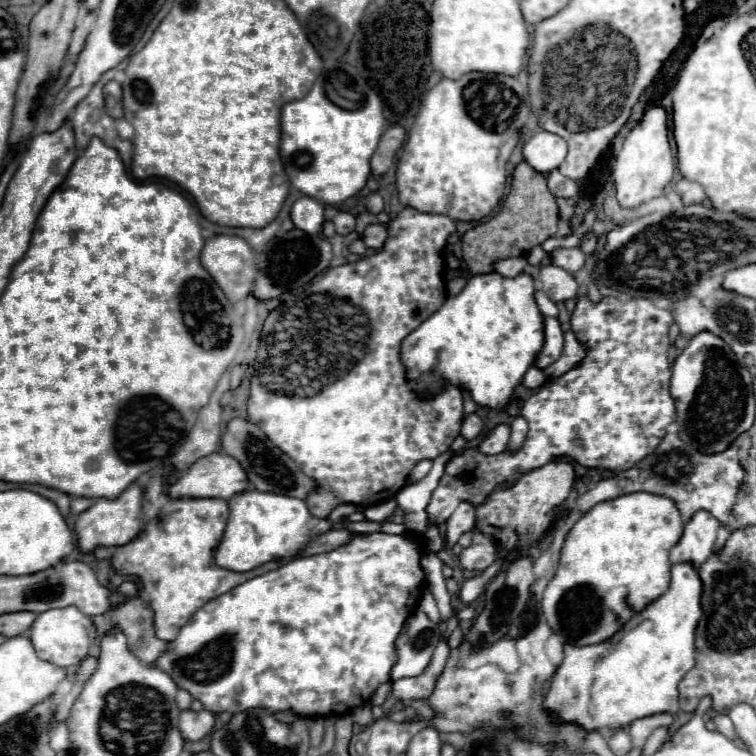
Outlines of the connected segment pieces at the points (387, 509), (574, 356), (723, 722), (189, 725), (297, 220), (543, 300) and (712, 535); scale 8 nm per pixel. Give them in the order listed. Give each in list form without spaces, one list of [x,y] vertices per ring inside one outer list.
[[[389,499],[389,503],[381,503],[381,505],[371,505],[371,507],[365,507],[363,509],[363,515],[367,521],[373,521],[373,523],[381,523],[385,521],[393,509],[397,507],[397,501],[395,499]]]
[[[569,330],[564,333],[564,345],[561,357],[559,357],[553,365],[549,365],[543,373],[545,373],[547,377],[563,375],[565,371],[573,369],[573,367],[575,367],[583,357],[585,357],[585,349],[581,347],[581,343],[577,343],[575,335]]]
[[[717,715],[713,721],[715,721],[715,725],[717,725],[717,731],[719,731],[721,735],[725,735],[727,739],[735,739],[735,733],[733,733],[733,729],[729,729],[729,725],[731,725],[731,719],[729,719],[729,715]]]
[[[181,711],[179,715],[179,731],[183,735],[183,739],[189,739],[189,741],[199,741],[203,739],[205,735],[209,735],[213,731],[213,725],[215,725],[215,717],[211,711]]]
[[[301,197],[291,207],[291,221],[297,229],[309,235],[319,235],[325,221],[323,205],[313,197]]]
[[[535,291],[535,301],[537,301],[537,307],[539,307],[539,311],[545,315],[545,317],[557,317],[557,305],[545,295],[545,293],[541,293],[541,291]]]
[[[697,511],[683,529],[683,537],[671,549],[671,563],[691,563],[699,567],[717,549],[719,523],[707,511]]]

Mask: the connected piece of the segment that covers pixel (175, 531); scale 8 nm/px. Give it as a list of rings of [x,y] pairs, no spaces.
[[[169,469],[149,473],[145,481],[143,513],[147,527],[137,541],[123,547],[113,547],[113,567],[127,575],[137,575],[143,583],[143,597],[153,611],[153,629],[161,641],[173,641],[179,629],[201,609],[207,601],[231,591],[233,587],[273,571],[281,561],[269,561],[253,571],[235,573],[215,565],[213,553],[223,537],[229,517],[227,501],[223,499],[169,499],[163,491],[163,477]]]

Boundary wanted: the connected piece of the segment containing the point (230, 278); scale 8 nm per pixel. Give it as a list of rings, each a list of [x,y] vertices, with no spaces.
[[[215,235],[207,239],[203,251],[201,251],[201,265],[207,269],[207,273],[215,279],[215,283],[221,287],[225,297],[235,303],[245,299],[251,293],[257,265],[255,265],[255,253],[253,249],[241,239],[239,235]]]

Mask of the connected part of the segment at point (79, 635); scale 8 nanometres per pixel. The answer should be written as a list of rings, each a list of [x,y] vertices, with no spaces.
[[[63,607],[63,609],[49,609],[41,613],[33,627],[31,627],[31,643],[39,659],[49,661],[57,667],[71,667],[79,665],[89,655],[89,627],[91,619],[77,611],[77,607]]]

